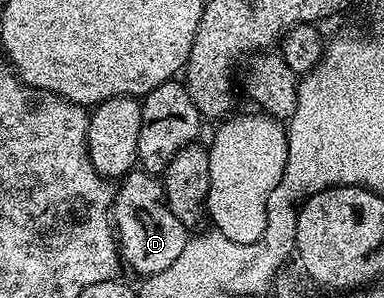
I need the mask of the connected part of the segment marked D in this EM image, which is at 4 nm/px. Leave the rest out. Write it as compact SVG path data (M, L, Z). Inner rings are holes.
M135 168L117 183L114 191L112 221L118 240L120 257L127 267L131 266L139 276L163 272L171 267L188 237L188 228L172 212L166 202L163 183L153 174Z

